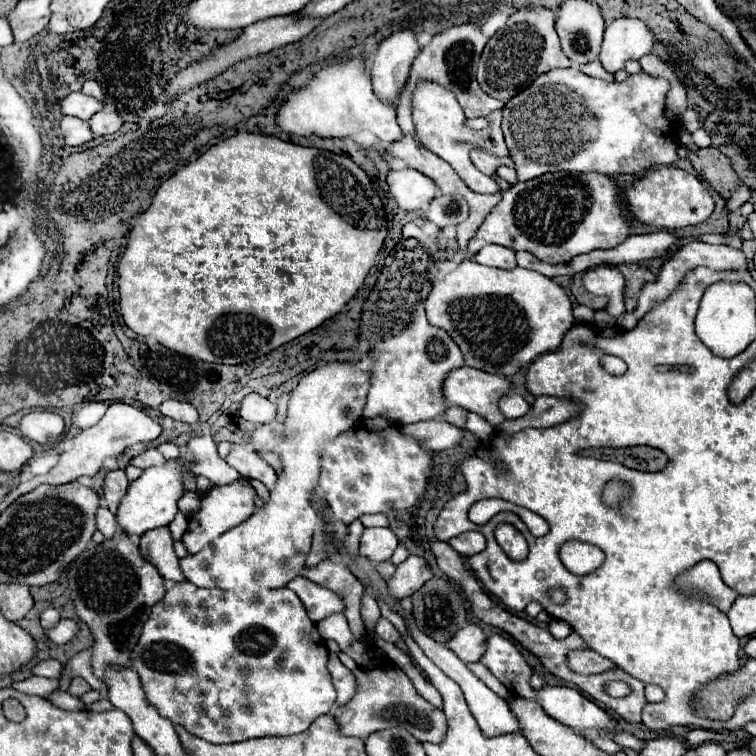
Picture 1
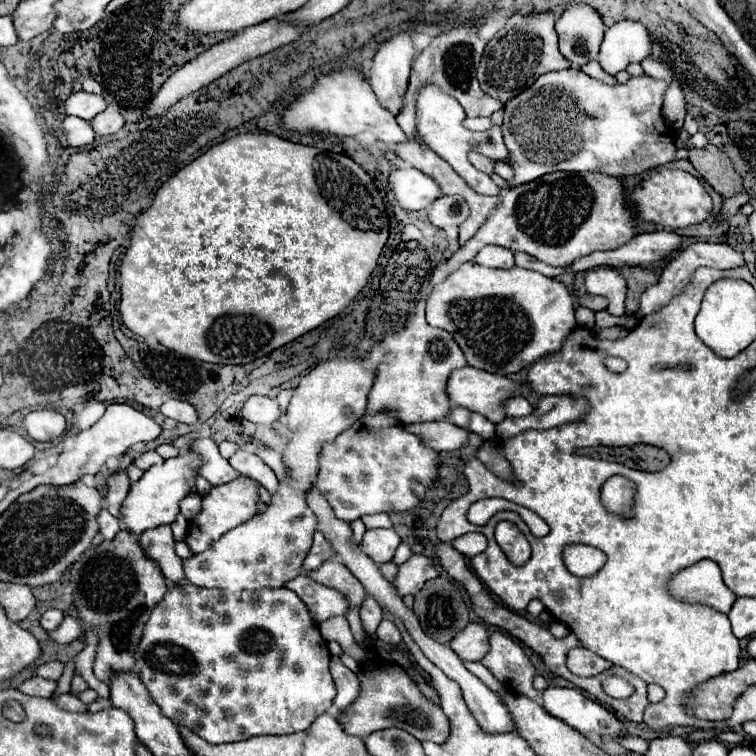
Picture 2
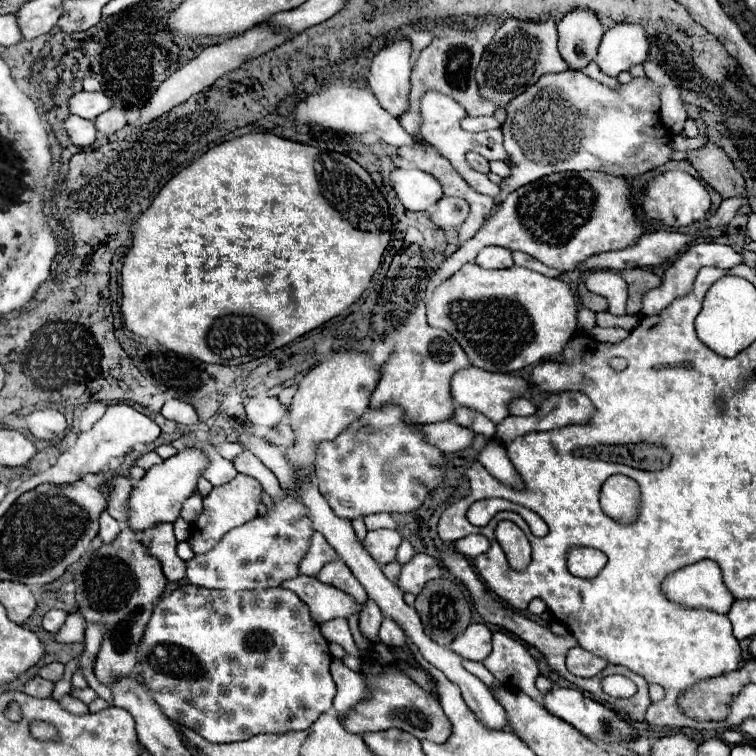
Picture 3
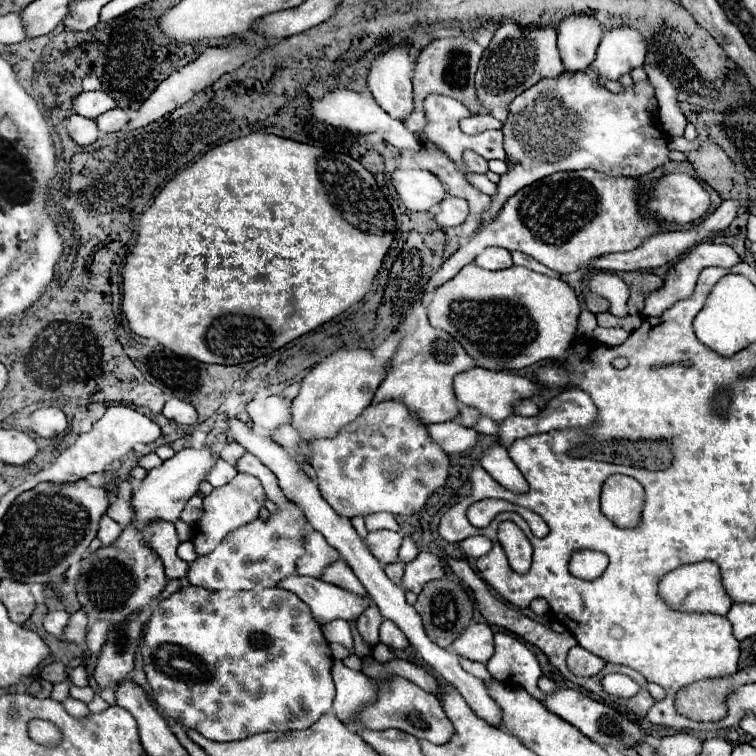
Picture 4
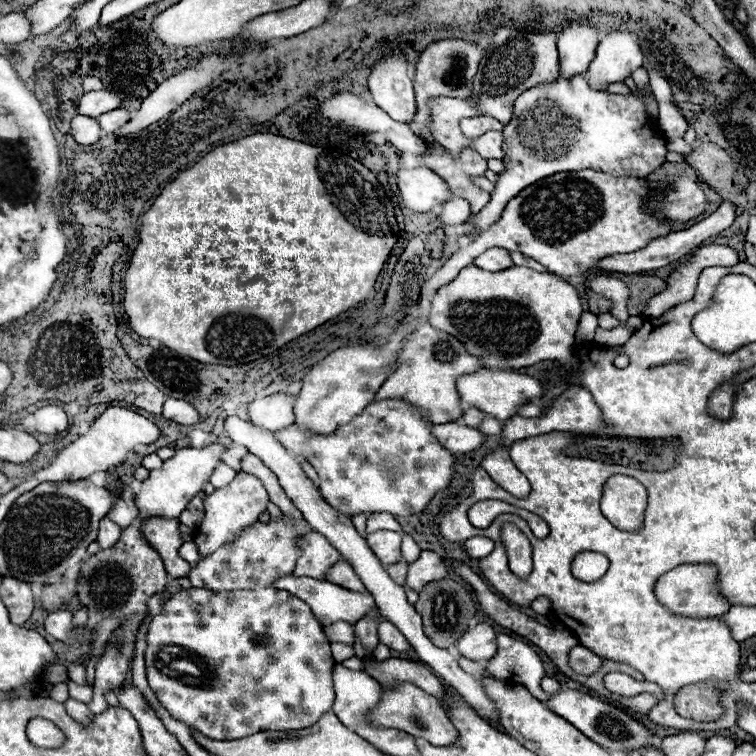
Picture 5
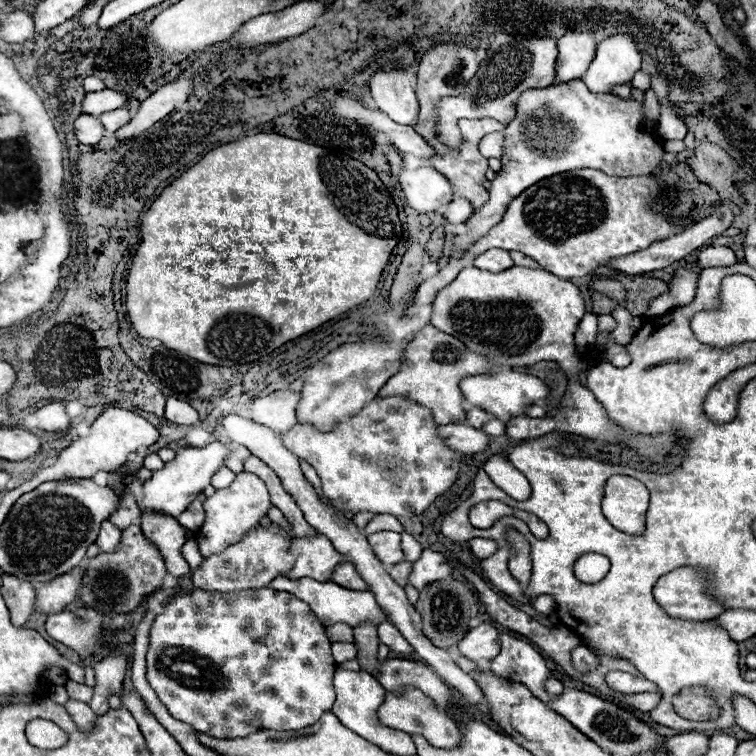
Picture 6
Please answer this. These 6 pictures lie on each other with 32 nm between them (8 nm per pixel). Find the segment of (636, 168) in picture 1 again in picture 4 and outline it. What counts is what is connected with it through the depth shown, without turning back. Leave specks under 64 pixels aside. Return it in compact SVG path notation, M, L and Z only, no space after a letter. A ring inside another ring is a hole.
M560 74L540 80L536 86L520 94L504 124L504 150L508 172L500 176L492 204L482 212L480 228L490 224L504 200L514 196L526 184L532 184L554 172L568 170L598 170L610 176L644 176L668 162L668 136L656 126L650 106L656 104L654 88L648 80L636 82L620 94L614 94L582 74Z

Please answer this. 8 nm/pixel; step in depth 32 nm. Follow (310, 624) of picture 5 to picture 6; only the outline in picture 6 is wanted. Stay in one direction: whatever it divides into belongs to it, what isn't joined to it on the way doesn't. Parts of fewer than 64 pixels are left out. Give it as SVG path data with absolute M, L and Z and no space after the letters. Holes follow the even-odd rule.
M260 588L260 590L236 590L236 592L208 592L208 590L192 590L192 592L182 592L176 594L166 606L164 612L156 616L152 630L150 630L150 650L146 656L146 664L148 664L148 682L152 684L152 688L156 690L158 698L166 704L166 708L170 710L170 714L180 720L190 724L192 728L196 728L198 732L204 732L208 736L214 738L238 738L238 736L248 736L252 732L270 728L270 730L298 730L298 728L306 728L310 724L314 724L316 720L320 720L320 716L328 710L332 710L332 704L336 700L334 688L332 688L332 676L336 670L336 662L332 658L330 652L330 640L324 632L322 622L318 620L318 616L308 608L308 604L300 602L296 596L288 594L288 592L278 592L272 588ZM194 660L206 660L210 664L210 670L202 670L194 664ZM210 672L218 672L220 676L214 678L212 684L204 686L200 684L202 680L208 680Z

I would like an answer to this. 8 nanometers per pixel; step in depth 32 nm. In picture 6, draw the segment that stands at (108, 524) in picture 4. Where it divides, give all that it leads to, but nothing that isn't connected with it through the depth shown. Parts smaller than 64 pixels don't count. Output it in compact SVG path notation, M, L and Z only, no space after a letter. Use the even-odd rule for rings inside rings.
M106 520L106 522L102 524L100 534L98 534L98 540L96 540L100 552L104 552L104 554L116 552L118 544L120 544L120 534L122 534L122 530L118 530L114 524L110 524L110 522Z

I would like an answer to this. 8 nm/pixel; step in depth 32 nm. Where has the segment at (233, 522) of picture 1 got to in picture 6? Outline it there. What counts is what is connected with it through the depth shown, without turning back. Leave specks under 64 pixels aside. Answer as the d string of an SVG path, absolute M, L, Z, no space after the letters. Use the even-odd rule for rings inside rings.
M240 472L228 488L216 490L214 496L204 500L206 520L200 528L200 534L196 534L196 540L200 544L200 554L204 558L208 558L208 556L222 552L224 548L236 544L238 540L242 540L268 514L270 506L272 506L272 500L270 500L268 488L254 474Z

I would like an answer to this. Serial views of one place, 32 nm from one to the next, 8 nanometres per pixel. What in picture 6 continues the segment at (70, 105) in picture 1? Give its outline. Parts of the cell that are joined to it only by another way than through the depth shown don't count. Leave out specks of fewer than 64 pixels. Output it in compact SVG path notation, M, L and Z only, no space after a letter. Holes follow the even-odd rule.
M104 88L100 92L88 92L82 104L82 112L84 114L92 114L92 116L100 116L102 112L114 110L114 108L124 108L128 104L128 94L112 90L112 88Z

